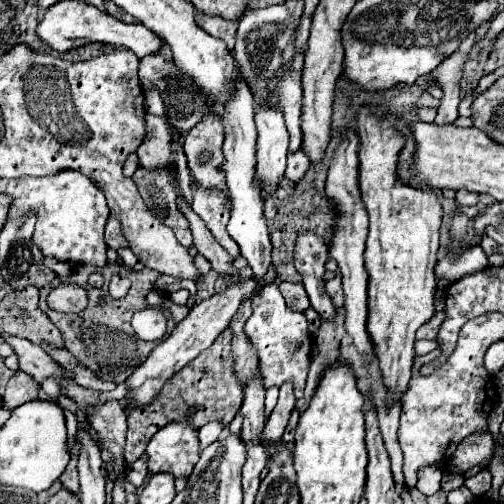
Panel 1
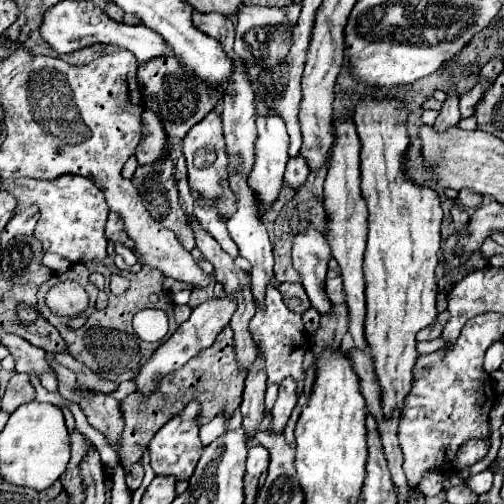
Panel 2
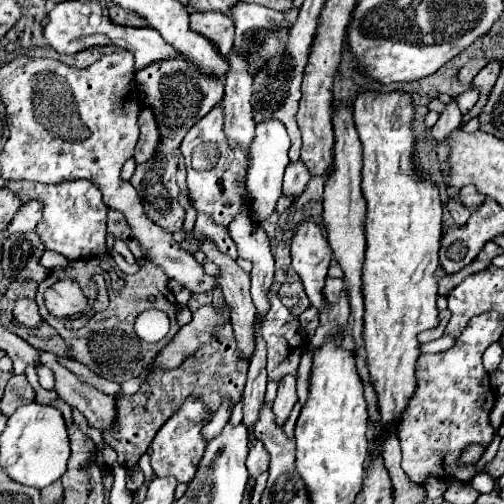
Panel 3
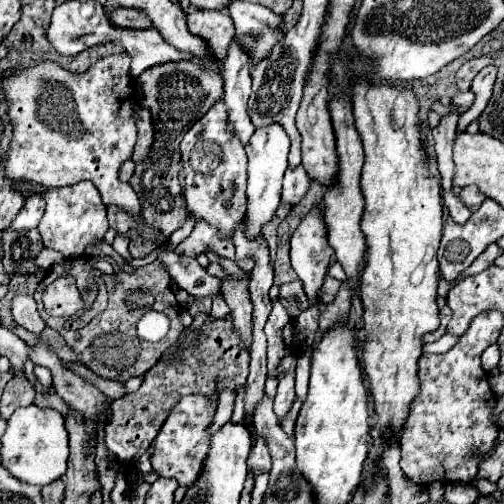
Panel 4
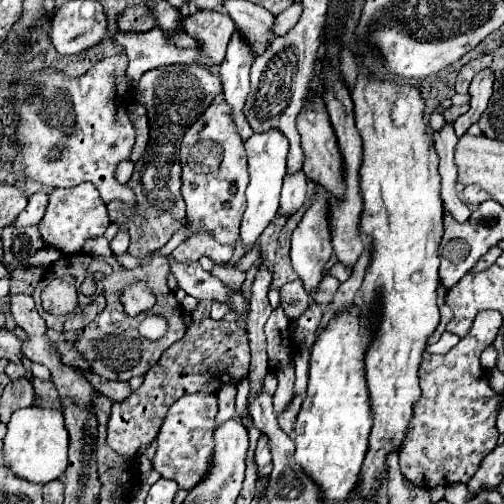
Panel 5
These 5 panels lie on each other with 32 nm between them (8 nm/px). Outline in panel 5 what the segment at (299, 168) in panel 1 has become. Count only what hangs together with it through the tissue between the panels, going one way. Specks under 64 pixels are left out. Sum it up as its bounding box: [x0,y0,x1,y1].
[278,170,308,218]

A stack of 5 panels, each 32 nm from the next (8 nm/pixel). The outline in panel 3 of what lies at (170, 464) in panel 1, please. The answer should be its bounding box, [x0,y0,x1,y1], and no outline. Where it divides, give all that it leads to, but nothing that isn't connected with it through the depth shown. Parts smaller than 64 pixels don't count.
[152,396,208,484]

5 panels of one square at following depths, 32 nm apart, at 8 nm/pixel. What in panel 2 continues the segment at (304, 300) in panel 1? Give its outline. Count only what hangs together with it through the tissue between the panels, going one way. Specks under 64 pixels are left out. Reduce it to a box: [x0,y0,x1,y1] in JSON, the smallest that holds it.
[278,282,310,314]

